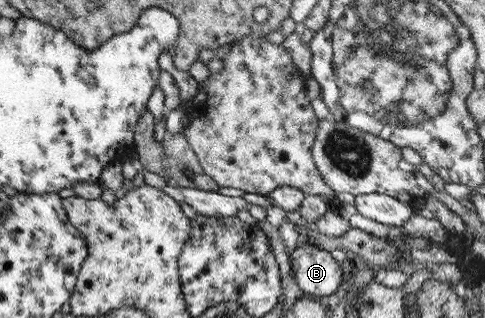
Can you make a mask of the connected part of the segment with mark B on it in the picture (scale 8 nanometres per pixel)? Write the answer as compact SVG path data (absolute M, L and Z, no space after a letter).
M299 241L289 260L294 282L307 296L322 301L342 282L340 265L326 250L314 248L310 242Z

